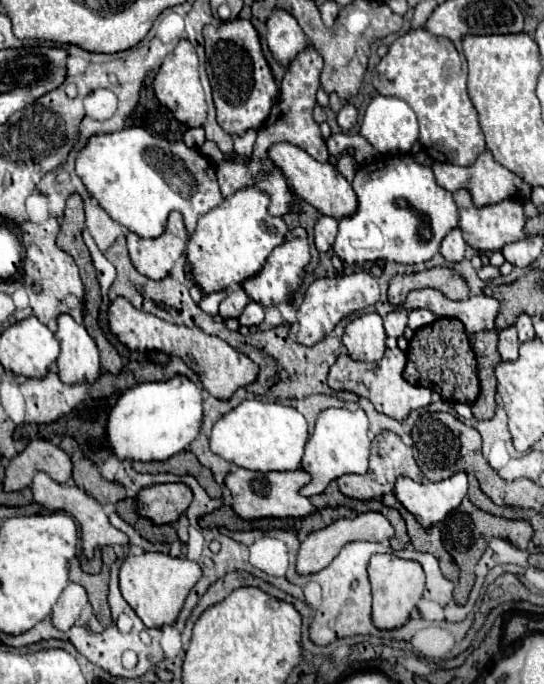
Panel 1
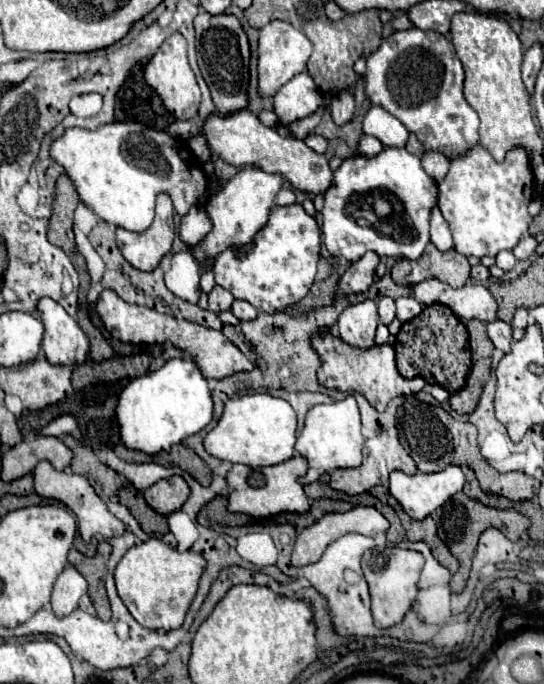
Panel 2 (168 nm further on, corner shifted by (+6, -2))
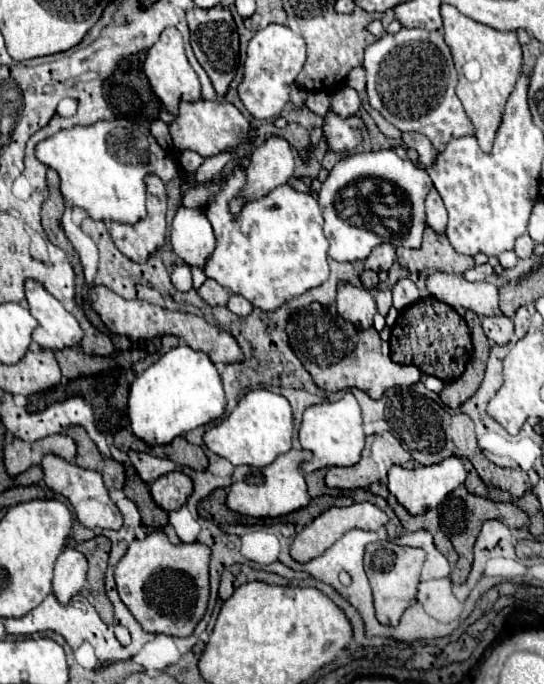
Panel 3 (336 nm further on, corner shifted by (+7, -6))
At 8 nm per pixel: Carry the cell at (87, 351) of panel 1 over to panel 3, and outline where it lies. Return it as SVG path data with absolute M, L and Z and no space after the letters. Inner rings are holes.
M29 279L25 285L25 297L31 315L39 321L37 329L33 331L33 341L39 343L41 349L61 351L81 343L83 331L77 319L67 313L65 307L43 289L43 285Z

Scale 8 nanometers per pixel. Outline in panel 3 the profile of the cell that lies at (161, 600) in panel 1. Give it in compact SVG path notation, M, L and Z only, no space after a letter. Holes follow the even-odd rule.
M155 531L145 539L135 539L123 559L115 565L115 581L121 601L147 633L165 633L173 637L189 637L201 621L209 599L209 557L211 549L203 543L171 545L163 531Z

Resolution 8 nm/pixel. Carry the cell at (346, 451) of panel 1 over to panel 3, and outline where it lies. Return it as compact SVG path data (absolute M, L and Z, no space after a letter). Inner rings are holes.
M345 393L343 399L335 403L313 405L303 413L303 423L299 429L299 443L303 449L313 453L311 461L301 463L303 473L313 473L323 467L351 467L359 463L361 451L365 446L365 433L359 405L353 393Z

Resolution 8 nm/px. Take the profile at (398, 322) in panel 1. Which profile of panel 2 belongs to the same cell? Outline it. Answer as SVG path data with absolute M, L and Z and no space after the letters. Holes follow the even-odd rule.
M382 297L378 301L378 315L380 315L380 321L384 325L388 325L396 317L396 307L394 307L394 299L392 297Z

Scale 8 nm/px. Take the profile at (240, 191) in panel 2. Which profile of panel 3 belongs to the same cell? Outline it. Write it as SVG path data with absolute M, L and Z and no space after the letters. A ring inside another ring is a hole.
M271 137L269 141L265 141L251 155L249 167L245 169L247 183L231 199L229 203L231 213L239 215L245 203L263 199L267 193L271 193L271 189L285 185L293 175L293 167L295 167L295 151L285 139Z

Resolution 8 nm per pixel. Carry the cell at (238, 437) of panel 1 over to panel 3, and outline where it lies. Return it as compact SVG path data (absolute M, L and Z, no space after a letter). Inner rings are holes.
M257 389L249 391L229 413L229 417L225 417L219 425L211 427L203 435L203 441L213 453L231 461L235 467L237 465L267 467L279 455L291 449L291 437L293 437L293 417L289 401L283 395L271 393L267 389Z

